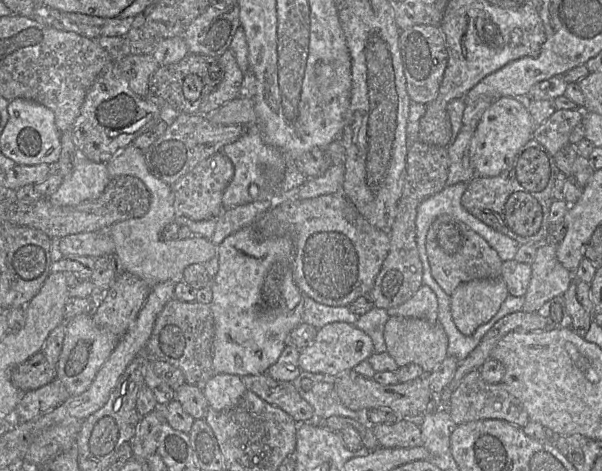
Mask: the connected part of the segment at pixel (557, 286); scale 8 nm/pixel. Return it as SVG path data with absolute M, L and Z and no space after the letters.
M546 243L537 246L536 257L531 264L530 284L524 297L522 310L525 312L537 312L550 299L564 295L574 281L574 274L559 262L556 246Z

